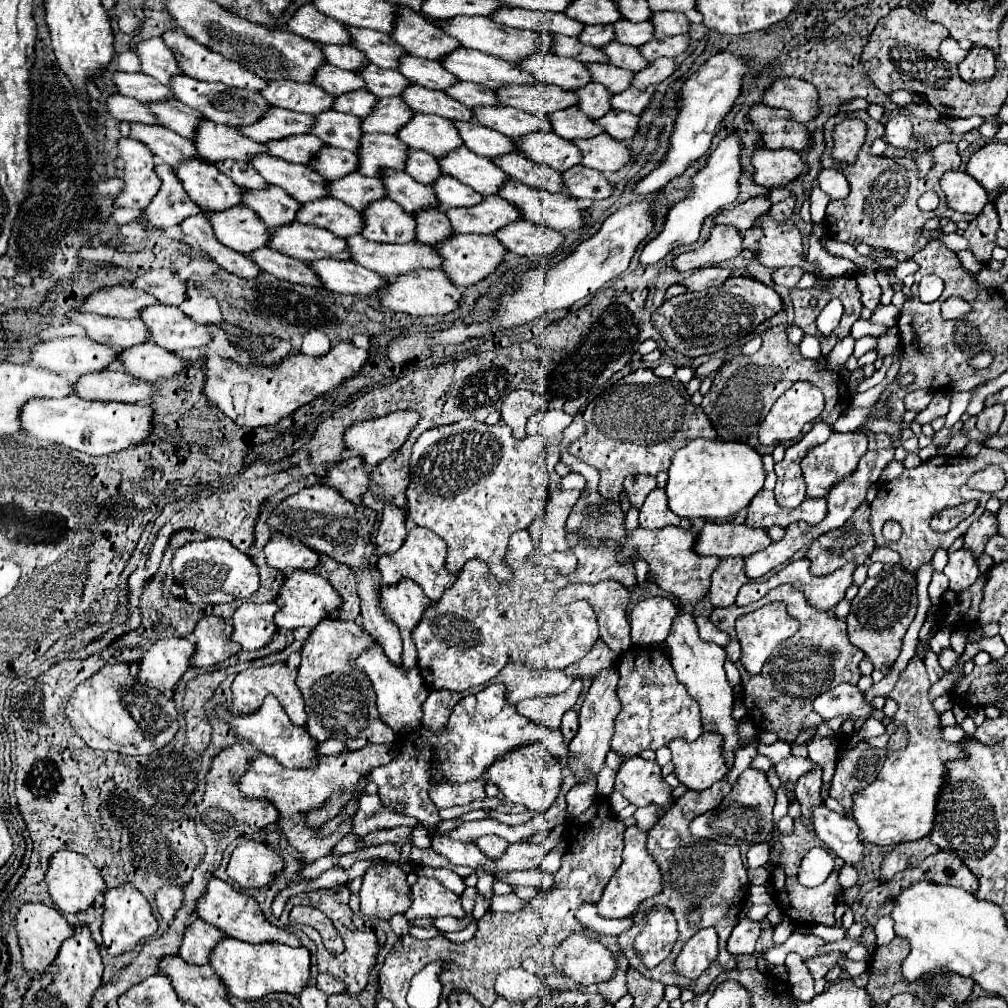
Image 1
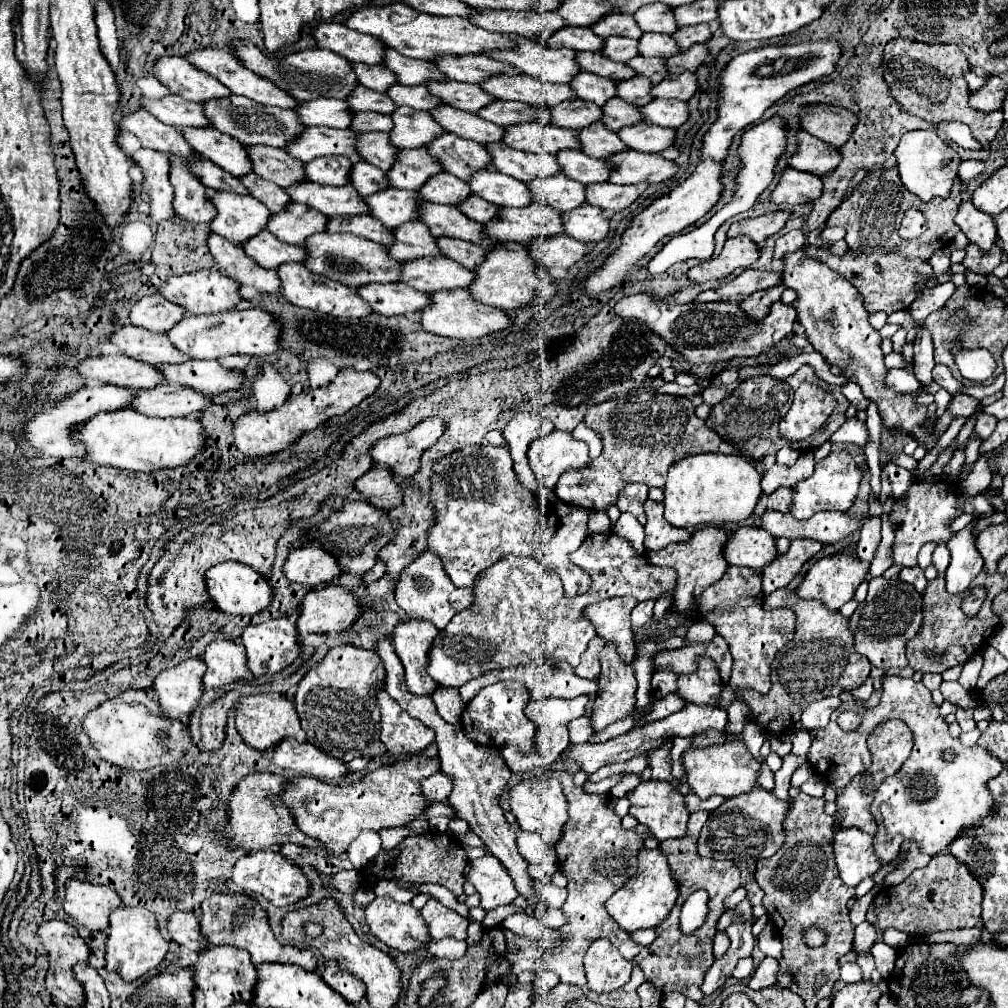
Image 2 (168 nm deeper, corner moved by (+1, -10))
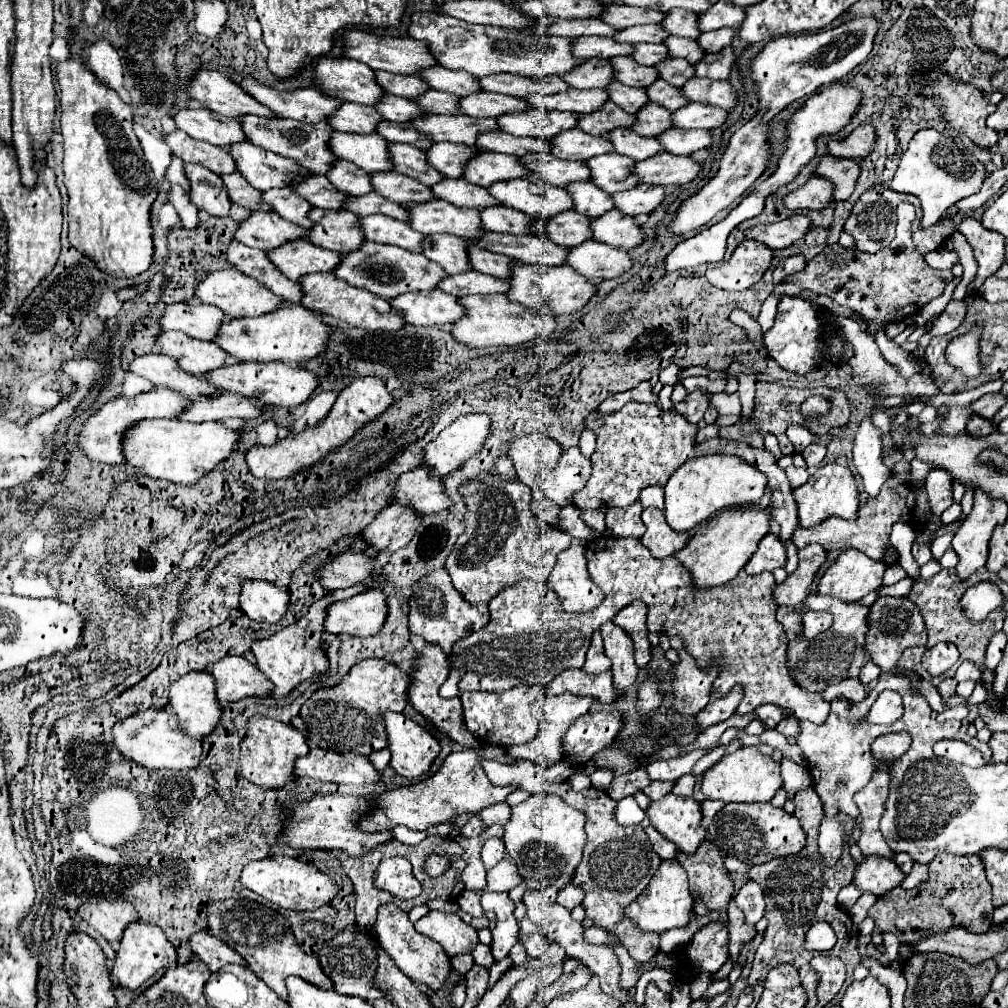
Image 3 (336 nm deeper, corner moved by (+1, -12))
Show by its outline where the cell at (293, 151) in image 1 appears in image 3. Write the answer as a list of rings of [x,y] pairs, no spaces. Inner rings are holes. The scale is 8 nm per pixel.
[[[336,159],[328,173],[328,181],[346,195],[364,195],[372,191],[372,185],[368,185],[368,173],[362,169],[356,169],[356,165],[348,165],[348,161]]]

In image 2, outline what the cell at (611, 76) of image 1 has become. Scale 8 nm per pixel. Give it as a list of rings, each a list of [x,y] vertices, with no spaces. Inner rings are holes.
[[[632,77],[628,81],[618,81],[618,97],[622,97],[628,103],[636,103],[636,105],[644,105],[650,103],[652,97],[652,83],[648,77]]]

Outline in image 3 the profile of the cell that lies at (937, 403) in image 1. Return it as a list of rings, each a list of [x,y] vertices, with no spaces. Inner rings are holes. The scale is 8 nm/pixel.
[[[990,393],[990,395],[984,395],[980,397],[978,401],[974,401],[970,407],[972,407],[972,413],[974,415],[980,415],[984,419],[992,419],[992,415],[1006,403],[1006,397],[1002,393]]]

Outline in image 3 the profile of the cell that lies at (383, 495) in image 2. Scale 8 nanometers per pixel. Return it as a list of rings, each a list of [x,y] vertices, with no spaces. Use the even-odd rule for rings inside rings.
[[[426,467],[402,473],[392,489],[392,501],[400,501],[420,515],[430,515],[452,505],[444,495],[442,483],[434,479]]]

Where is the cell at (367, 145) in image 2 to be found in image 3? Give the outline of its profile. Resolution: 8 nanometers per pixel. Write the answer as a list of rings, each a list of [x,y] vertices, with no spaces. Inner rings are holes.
[[[390,143],[388,153],[390,153],[390,163],[394,165],[394,171],[398,171],[402,175],[422,181],[428,187],[432,187],[436,181],[444,179],[444,177],[440,177],[440,173],[436,173],[436,169],[432,169],[424,161],[424,151],[410,143]]]

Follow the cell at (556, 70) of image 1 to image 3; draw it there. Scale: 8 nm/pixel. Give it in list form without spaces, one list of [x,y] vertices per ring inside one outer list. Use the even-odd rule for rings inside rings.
[[[612,81],[606,87],[606,91],[610,95],[610,101],[616,103],[626,113],[636,113],[636,109],[640,109],[640,105],[646,105],[648,103],[646,89],[636,89],[636,87],[624,85],[620,81]]]

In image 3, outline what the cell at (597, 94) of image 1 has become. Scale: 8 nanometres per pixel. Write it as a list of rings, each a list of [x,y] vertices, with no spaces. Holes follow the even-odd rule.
[[[646,103],[634,117],[636,117],[636,123],[630,125],[630,129],[638,135],[654,137],[662,133],[662,129],[670,127],[670,111],[662,109],[656,103]]]

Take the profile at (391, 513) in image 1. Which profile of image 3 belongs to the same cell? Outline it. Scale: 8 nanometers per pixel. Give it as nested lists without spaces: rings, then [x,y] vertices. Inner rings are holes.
[[[352,585],[348,589],[340,589],[340,591],[330,591],[328,595],[324,595],[320,601],[312,603],[308,613],[298,619],[296,623],[288,625],[288,627],[282,627],[280,631],[276,631],[272,637],[268,639],[260,639],[260,641],[254,641],[252,645],[252,653],[256,657],[256,667],[266,675],[268,681],[274,683],[270,695],[272,697],[284,697],[288,695],[300,681],[312,677],[312,675],[318,675],[318,673],[326,673],[328,669],[328,659],[326,659],[326,653],[322,651],[322,629],[320,625],[324,623],[324,613],[326,613],[326,607],[334,601],[342,601],[342,599],[348,599],[360,591],[366,591],[364,585]]]

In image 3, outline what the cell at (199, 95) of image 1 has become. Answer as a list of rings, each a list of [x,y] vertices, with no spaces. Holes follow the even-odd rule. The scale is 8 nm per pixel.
[[[240,115],[238,121],[246,135],[246,141],[250,141],[258,147],[262,145],[262,149],[280,153],[280,155],[296,161],[300,167],[308,169],[310,173],[326,173],[326,167],[332,161],[336,161],[336,157],[332,157],[332,153],[328,153],[328,133],[332,133],[332,129],[324,121],[302,123],[302,121],[294,121],[294,119],[278,119],[278,117],[266,119],[266,117],[258,117],[258,115]]]

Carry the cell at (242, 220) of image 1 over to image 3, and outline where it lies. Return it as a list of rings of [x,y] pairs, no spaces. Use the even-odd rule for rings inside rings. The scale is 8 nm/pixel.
[[[300,239],[266,251],[266,257],[272,265],[276,265],[278,271],[282,271],[292,281],[308,273],[332,271],[336,267],[336,261],[340,261],[340,253],[316,247]]]

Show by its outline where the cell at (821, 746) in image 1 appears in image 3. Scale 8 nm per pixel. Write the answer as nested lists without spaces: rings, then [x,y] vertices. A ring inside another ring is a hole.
[[[788,717],[788,719],[782,719],[778,725],[776,725],[776,731],[780,731],[782,735],[786,737],[798,737],[800,733],[800,723],[796,717]]]

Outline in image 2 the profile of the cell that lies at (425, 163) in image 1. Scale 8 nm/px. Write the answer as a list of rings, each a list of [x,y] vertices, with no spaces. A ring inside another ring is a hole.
[[[442,171],[442,173],[434,175],[432,179],[428,179],[428,183],[424,183],[420,193],[430,203],[456,205],[456,203],[460,203],[460,199],[466,199],[468,195],[472,195],[472,189],[466,181],[456,179],[448,171]]]

